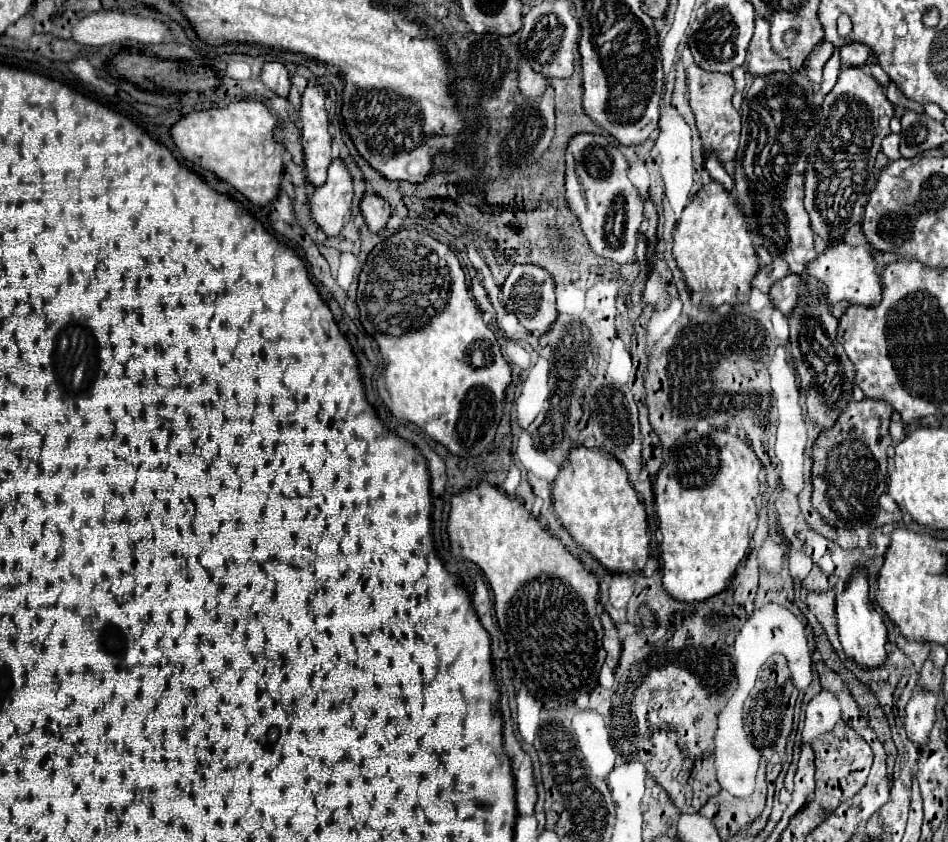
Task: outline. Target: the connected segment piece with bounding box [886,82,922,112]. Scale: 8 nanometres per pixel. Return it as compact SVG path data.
M890 82L890 84L886 86L886 96L888 96L888 100L890 100L892 104L896 104L896 106L904 106L904 108L922 112L922 104L918 104L918 102L914 102L914 100L908 100L894 82Z

